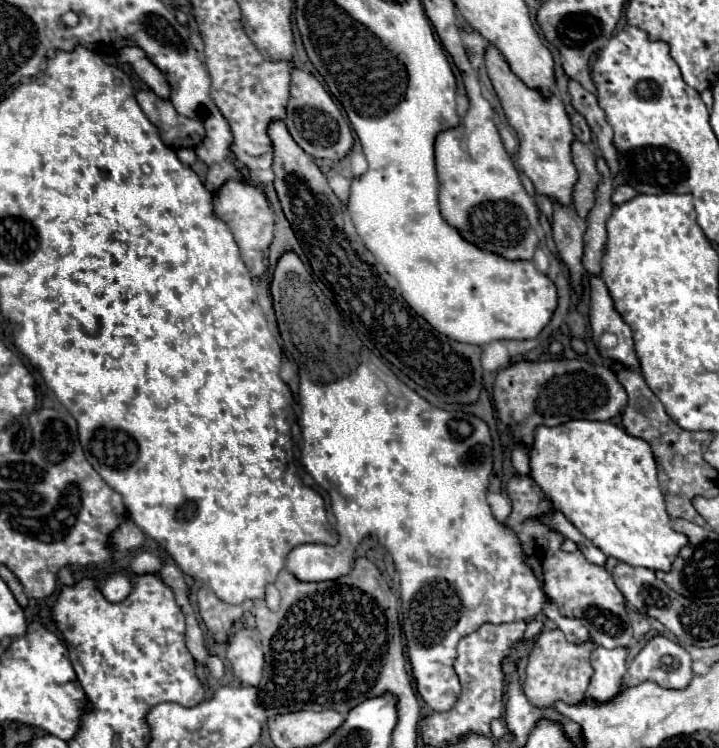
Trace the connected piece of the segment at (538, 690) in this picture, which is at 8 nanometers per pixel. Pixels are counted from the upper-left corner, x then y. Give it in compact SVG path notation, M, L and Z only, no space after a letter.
M557 628L551 632L549 630L541 632L533 642L533 648L525 666L525 676L523 676L523 692L529 704L545 710L555 700L563 700L567 704L581 702L585 698L587 684L593 676L593 666L591 666L593 650L595 650L595 644L591 640L583 644L571 644Z

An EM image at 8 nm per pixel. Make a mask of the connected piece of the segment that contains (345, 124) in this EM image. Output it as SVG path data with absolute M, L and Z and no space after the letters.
M293 68L293 72L291 72L285 124L287 124L287 130L293 136L293 140L313 158L341 160L353 148L353 134L349 128L349 120L337 108L337 104L327 94L323 84L313 74L299 70L299 68Z

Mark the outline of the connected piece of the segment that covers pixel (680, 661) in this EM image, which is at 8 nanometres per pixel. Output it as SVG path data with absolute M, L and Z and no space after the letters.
M655 636L633 658L623 688L643 680L657 682L663 688L685 688L691 678L693 670L689 652L665 636Z

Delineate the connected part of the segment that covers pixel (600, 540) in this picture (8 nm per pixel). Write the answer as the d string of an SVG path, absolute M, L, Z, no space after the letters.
M571 420L553 428L539 426L529 458L531 478L605 556L667 572L679 550L689 542L687 536L671 528L651 446L623 428L591 420Z

